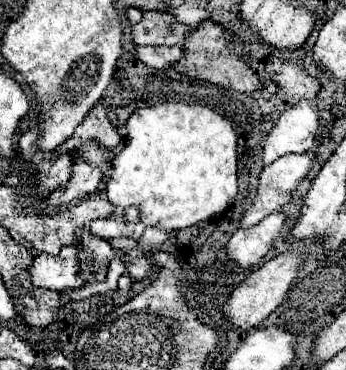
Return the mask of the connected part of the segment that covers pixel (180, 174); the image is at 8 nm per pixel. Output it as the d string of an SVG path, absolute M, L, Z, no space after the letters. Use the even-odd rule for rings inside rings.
M165 102L165 104L149 106L149 108L139 108L139 110L135 110L135 112L129 116L129 120L127 120L127 142L125 142L123 150L111 160L111 166L113 166L113 172L111 172L111 176L109 176L109 180L107 180L107 198L115 204L115 212L113 212L113 216L109 216L109 218L99 218L97 222L91 224L91 232L93 232L95 236L105 238L105 240L109 240L109 238L133 238L133 240L139 240L141 234L143 234L143 230L145 230L147 226L159 226L159 228L165 228L165 230L181 230L181 228L193 226L193 224L197 224L197 222L203 222L203 220L207 220L207 218L211 218L211 216L223 214L223 212L229 208L231 200L237 196L237 134L235 134L235 130L233 130L231 122L229 122L225 116L217 114L215 110L211 110L211 108L207 108L207 106L185 104L185 102ZM131 204L135 204L135 206L141 208L141 222L139 222L139 224L131 224L131 222L127 222L127 220L123 218L125 206L131 206Z

